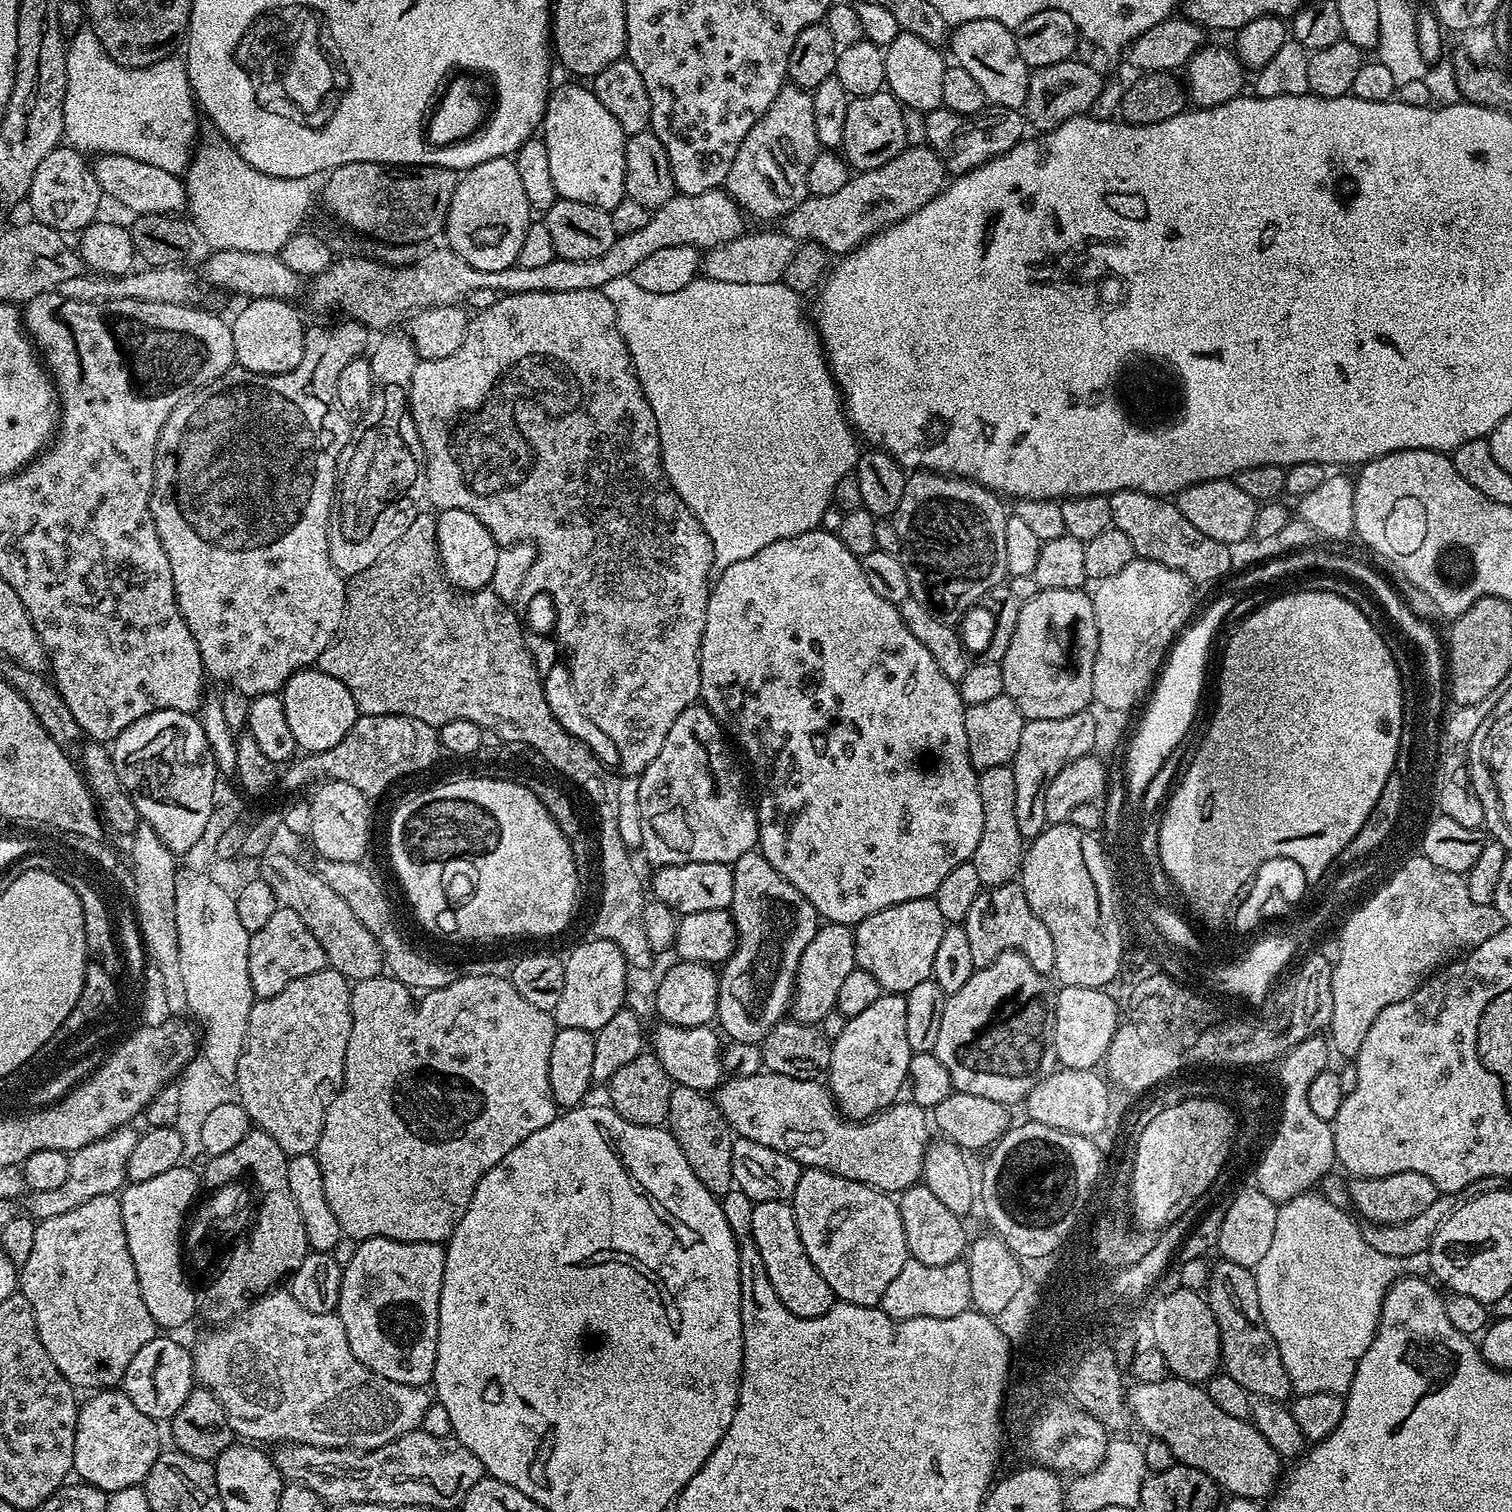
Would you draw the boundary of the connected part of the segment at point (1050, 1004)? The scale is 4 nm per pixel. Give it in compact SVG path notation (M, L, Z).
M1003 952L984 968L977 968L962 986L944 1001L942 1023L938 1030L936 1057L950 1070L953 1089L962 1094L979 1094L990 1102L1009 1106L1027 1101L1032 1087L1042 1077L1057 1071L1054 1050L1054 1000L1048 996L1045 973L1039 972L1021 952Z

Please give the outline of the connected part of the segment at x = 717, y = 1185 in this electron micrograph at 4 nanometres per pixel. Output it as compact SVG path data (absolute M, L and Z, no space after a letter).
M690 1086L673 1087L666 1127L678 1142L682 1154L686 1154L686 1162L689 1163L694 1176L714 1196L723 1197L725 1193L733 1189L732 1141L734 1133L728 1127L726 1118L720 1112L720 1107L709 1093L699 1092Z

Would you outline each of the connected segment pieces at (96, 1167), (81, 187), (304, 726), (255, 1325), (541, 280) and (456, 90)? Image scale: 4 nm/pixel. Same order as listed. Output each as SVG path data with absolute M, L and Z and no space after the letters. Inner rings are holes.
M132 1126L119 1128L106 1138L90 1142L90 1146L82 1146L82 1150L71 1153L68 1158L70 1174L66 1174L62 1186L57 1186L54 1190L32 1192L28 1196L27 1211L32 1219L39 1222L46 1218L55 1218L57 1214L66 1214L66 1210L74 1210L74 1206L82 1206L82 1202L90 1202L90 1198L117 1195L128 1180L126 1162L130 1162L134 1144L140 1138L140 1132L134 1129Z
M61 146L46 154L38 170L34 170L34 182L30 182L26 204L32 207L36 215L33 217L39 223L50 226L55 232L79 234L101 215L102 193L92 173L91 163L83 158L77 149Z
M316 666L295 672L285 682L282 695L286 706L286 722L294 733L297 749L305 753L330 750L342 742L358 717L358 709L350 690L346 690L338 678L330 678L330 674L321 672Z
M269 1290L265 1296L259 1300L253 1300L248 1308L239 1316L228 1321L223 1326L212 1326L207 1330L205 1336L200 1336L196 1340L196 1345L191 1345L192 1365L196 1375L195 1383L208 1388L218 1402L222 1402L222 1410L226 1410L226 1418L230 1422L233 1433L237 1437L248 1442L259 1442L261 1445L283 1446L286 1444L305 1444L314 1448L355 1448L357 1450L367 1450L386 1446L386 1442L394 1442L402 1438L408 1432L415 1432L420 1428L422 1418L426 1414L430 1403L430 1396L424 1388L406 1386L402 1382L390 1382L390 1378L382 1378L382 1374L374 1374L354 1354L348 1345L346 1338L346 1326L342 1326L339 1316L335 1312L326 1314L313 1314L311 1310L306 1310L306 1306L298 1306L298 1301L293 1298L291 1291Z
M722 188L703 194L682 195L677 193L652 212L649 222L632 234L617 237L614 245L596 259L570 260L560 257L545 266L527 269L512 265L506 270L488 271L488 289L498 294L510 292L565 292L566 290L603 289L607 282L616 277L629 275L634 266L642 262L655 250L668 249L672 245L690 245L707 250L720 247L745 233L744 213L732 196Z
M464 64L444 68L440 84L436 84L436 92L432 92L432 100L428 100L424 116L420 116L420 136L424 136L424 144L428 144L428 148L456 148L456 140L464 144L464 140L472 140L472 136L484 132L484 128L488 128L488 68L464 68Z

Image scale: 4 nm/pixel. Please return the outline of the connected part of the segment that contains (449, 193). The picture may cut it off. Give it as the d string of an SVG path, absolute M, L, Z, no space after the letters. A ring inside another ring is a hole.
M350 162L331 169L326 179L325 202L354 231L388 244L419 246L423 239L445 231L450 198L454 198L460 176L455 168L433 164L385 166L374 162Z

